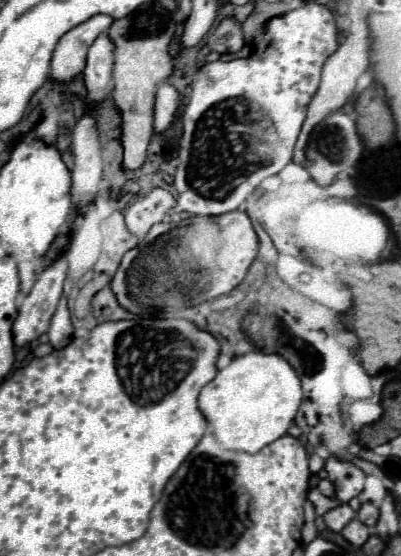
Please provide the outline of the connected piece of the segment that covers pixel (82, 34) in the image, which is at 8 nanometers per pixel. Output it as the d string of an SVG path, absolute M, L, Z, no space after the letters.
M93 16L85 24L79 24L71 28L55 46L53 60L51 60L51 80L55 82L71 82L77 74L85 68L87 50L93 44L93 40L107 32L113 24L111 16Z

